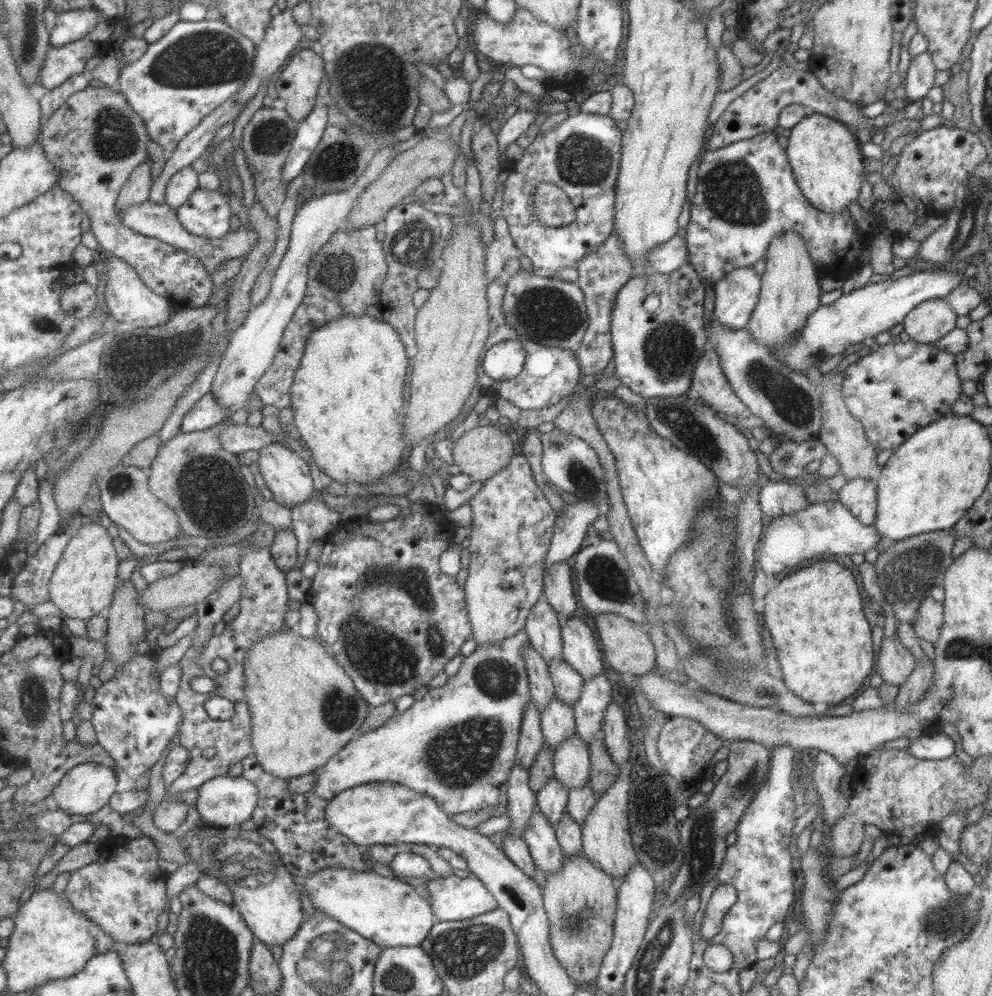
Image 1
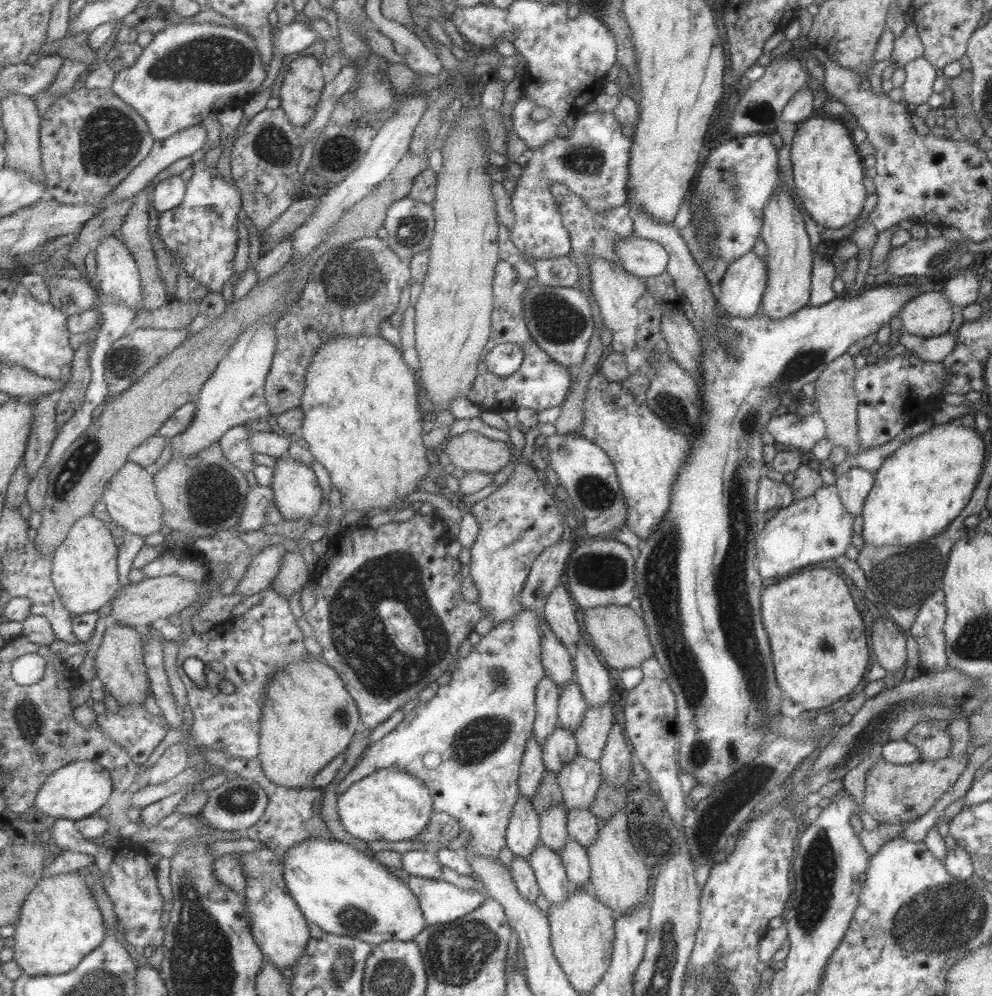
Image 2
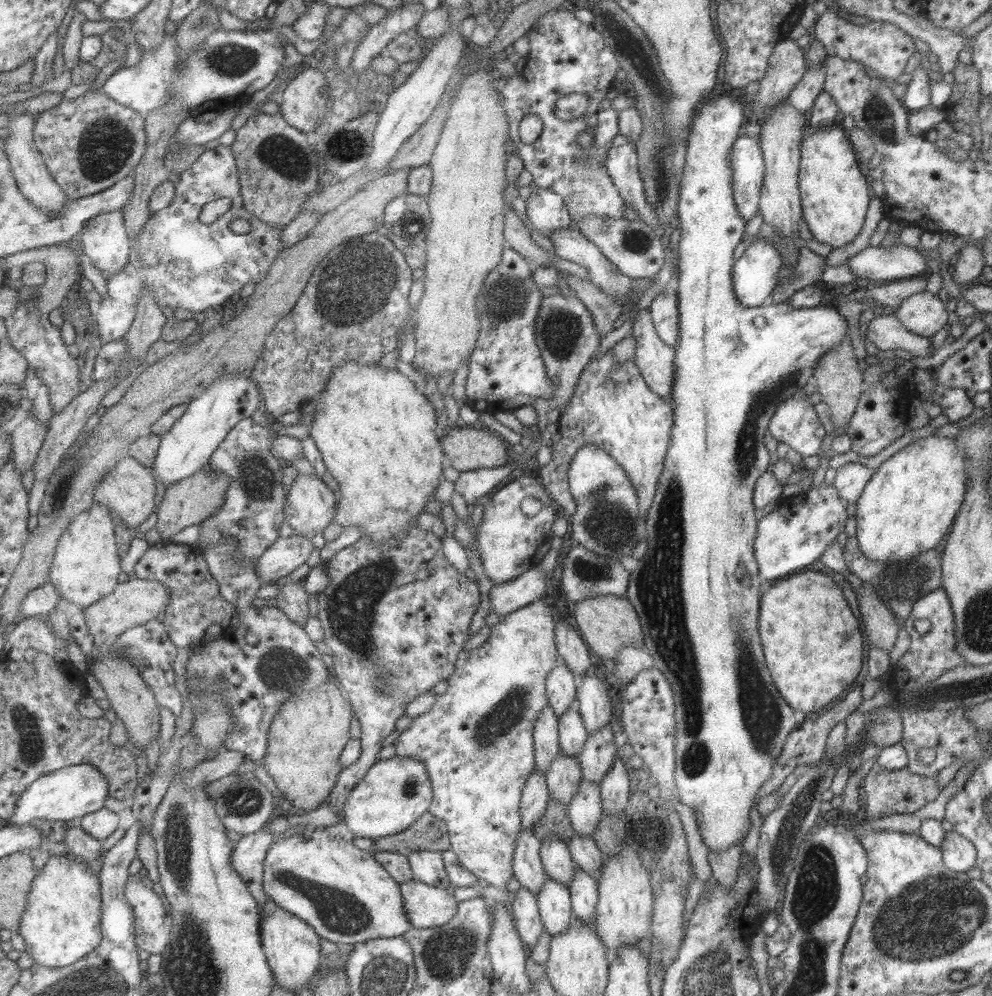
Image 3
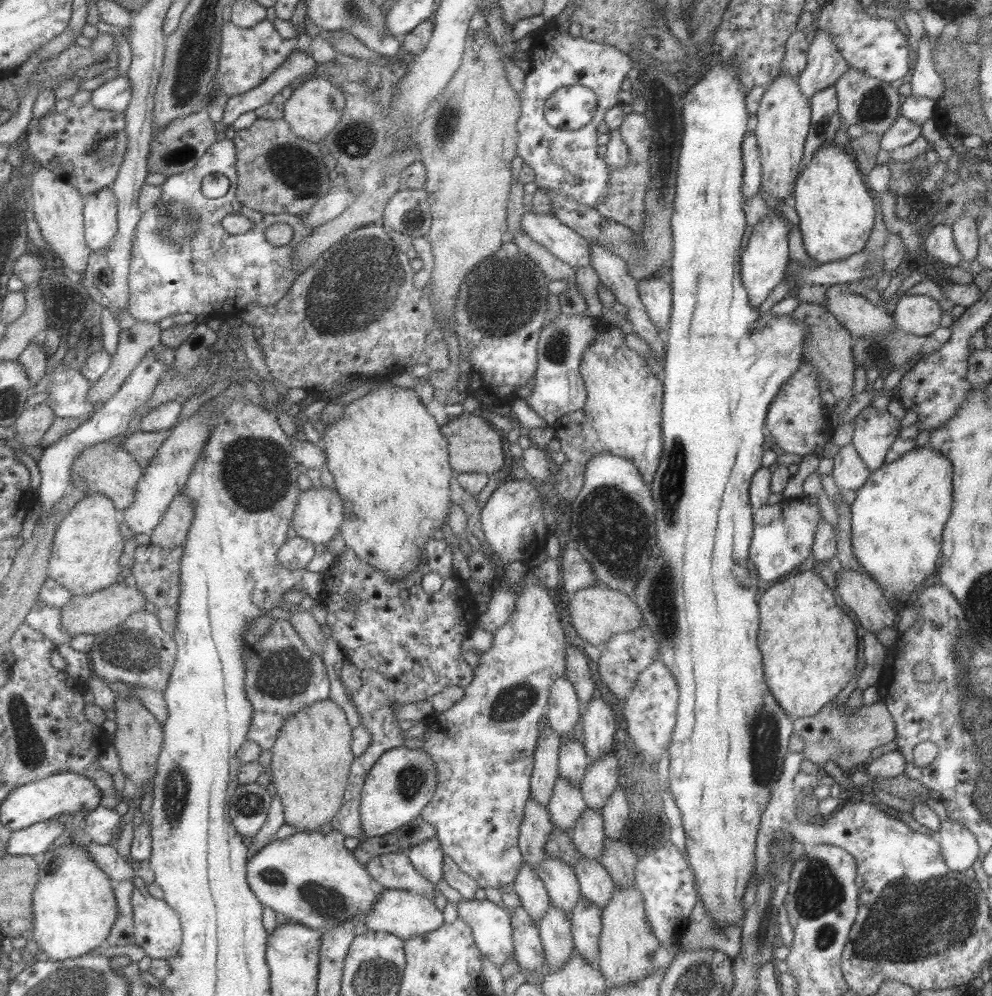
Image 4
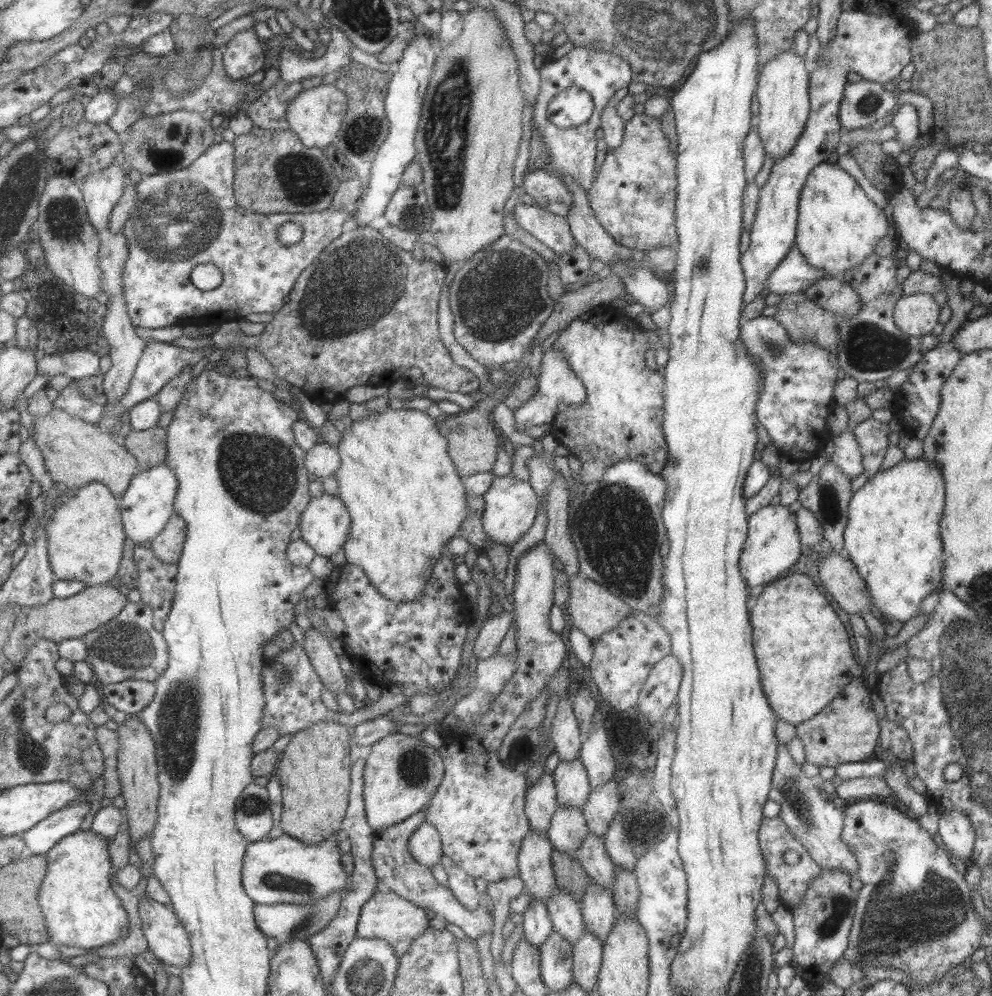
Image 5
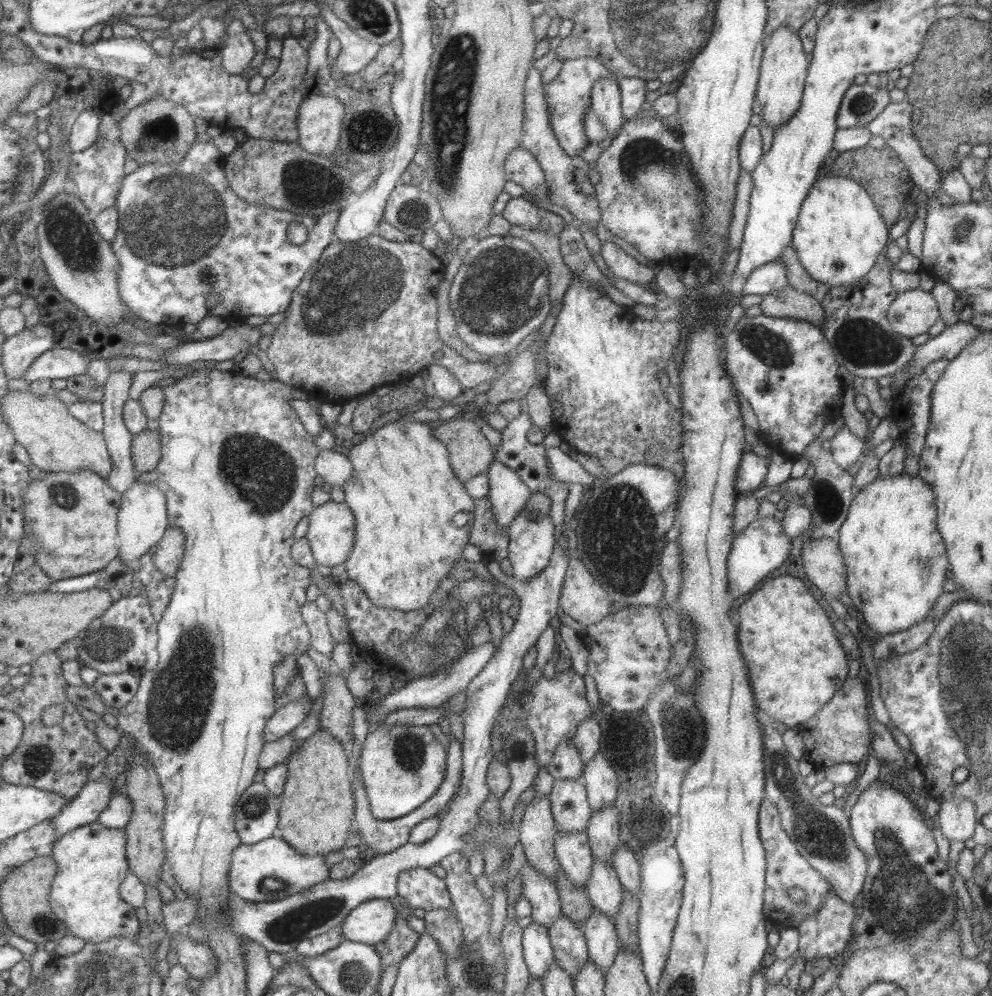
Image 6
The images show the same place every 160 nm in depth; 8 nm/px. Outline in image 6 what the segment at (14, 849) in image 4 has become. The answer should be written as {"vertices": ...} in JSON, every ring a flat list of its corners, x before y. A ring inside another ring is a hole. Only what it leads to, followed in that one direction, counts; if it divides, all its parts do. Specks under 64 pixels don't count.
{"vertices":[[101,777,98,780,89,780,82,792,64,808,57,818,51,820,57,828,57,836,63,838,81,826,99,821,99,817,105,813,105,809,111,803,113,790,116,790,115,780,111,778]]}

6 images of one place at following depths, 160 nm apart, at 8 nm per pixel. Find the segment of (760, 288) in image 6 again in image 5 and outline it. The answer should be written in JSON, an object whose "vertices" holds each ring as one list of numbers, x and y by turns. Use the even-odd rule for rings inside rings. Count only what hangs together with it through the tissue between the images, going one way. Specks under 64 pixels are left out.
{"vertices":[[795,243,786,252,781,262,769,271,764,293,776,295,795,294,804,291,809,284,827,278,822,270,809,266,803,255,796,249]]}

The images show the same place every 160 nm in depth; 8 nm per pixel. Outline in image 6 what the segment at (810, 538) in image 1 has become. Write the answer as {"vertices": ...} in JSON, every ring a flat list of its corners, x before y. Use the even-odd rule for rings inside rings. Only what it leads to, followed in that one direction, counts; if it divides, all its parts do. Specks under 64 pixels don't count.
{"vertices":[[773,517,756,518,739,534,734,535,727,553,726,594,729,598,732,600,741,594,752,592,768,572,779,568,787,558,789,542,790,538,782,531,780,522]]}

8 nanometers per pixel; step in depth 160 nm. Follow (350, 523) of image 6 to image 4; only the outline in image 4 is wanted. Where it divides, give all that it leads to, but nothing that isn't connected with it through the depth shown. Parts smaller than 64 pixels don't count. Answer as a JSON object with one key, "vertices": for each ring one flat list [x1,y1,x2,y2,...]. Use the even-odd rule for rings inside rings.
{"vertices":[[317,484,300,494,292,518,293,530,296,536,325,546,340,530,343,515,336,491]]}

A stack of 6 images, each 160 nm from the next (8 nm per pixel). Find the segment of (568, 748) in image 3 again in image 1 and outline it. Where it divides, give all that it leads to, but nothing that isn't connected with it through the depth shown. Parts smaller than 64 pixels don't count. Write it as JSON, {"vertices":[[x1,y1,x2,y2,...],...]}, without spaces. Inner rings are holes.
{"vertices":[[556,660,547,666,556,698,565,704,573,705,581,694,584,678,577,674,565,660]]}

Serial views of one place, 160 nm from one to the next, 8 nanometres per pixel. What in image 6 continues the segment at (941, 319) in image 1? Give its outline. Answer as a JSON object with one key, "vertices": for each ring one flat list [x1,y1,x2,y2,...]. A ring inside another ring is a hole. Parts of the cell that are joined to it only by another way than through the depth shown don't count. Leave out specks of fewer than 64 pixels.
{"vertices":[[918,287,897,293,887,308,887,321,893,331,909,338,927,333,939,318,940,313,933,296]]}

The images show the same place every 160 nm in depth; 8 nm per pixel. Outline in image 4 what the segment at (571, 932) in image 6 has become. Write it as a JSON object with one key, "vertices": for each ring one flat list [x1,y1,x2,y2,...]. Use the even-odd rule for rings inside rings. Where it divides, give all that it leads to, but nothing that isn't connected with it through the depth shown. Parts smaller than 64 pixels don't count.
{"vertices":[[545,856,536,873,544,884,549,903,555,909,561,909,568,920,580,896,573,869,556,858]]}

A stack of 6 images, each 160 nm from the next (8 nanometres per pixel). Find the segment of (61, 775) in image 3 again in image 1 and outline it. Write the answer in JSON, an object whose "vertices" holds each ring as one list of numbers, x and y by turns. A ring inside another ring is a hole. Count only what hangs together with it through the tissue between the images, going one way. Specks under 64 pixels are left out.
{"vertices":[[80,764,53,790,57,807,69,815,91,816,108,806,117,793,117,768]]}

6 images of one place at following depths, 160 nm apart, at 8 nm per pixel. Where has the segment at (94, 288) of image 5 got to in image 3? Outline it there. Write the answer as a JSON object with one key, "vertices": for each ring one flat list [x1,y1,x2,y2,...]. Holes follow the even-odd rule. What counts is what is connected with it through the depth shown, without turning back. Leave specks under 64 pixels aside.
{"vertices":[[29,113,19,116,15,114,10,121,9,136,7,135,4,149,8,152,20,191,25,195,25,198,43,210,60,212,71,198,61,188,60,182,57,182,52,171,49,170,40,147,36,145,36,134,34,133,36,120,37,116]]}

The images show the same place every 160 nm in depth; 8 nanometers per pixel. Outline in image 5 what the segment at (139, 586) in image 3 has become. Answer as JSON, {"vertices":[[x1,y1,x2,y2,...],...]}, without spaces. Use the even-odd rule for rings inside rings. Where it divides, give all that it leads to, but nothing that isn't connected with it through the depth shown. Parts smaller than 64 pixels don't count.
{"vertices":[[103,584,88,586,83,592,69,598,53,597,53,600,47,604,23,607,23,610,18,612,16,625,8,642,9,656,7,658,18,666,27,658,29,649,44,638,58,643,69,638,82,638,88,632,117,618,128,602,127,596,121,594,121,590,118,590,117,586]]}

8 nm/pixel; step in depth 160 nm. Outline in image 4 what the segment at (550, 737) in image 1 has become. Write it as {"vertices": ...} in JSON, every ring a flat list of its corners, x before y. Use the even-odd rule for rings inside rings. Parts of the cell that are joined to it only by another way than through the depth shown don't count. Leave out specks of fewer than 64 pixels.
{"vertices":[[557,776,557,781,551,791,551,799,546,805,552,827,570,832,585,808,580,787,575,787,571,785,571,782,563,781]]}

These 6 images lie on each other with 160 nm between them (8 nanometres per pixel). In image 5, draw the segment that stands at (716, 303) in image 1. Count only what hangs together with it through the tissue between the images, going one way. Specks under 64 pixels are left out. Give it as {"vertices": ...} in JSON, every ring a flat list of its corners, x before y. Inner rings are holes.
{"vertices":[[884,1,879,10,881,10,881,12,877,12,879,16,875,16,873,12,860,12,859,10,841,11,836,22,835,34,824,44,824,51,820,59,810,67,808,76,809,112,803,130,799,133,793,148,773,162,767,180,758,188,757,208,749,231,750,243,746,252,740,254,740,265,745,280,745,290,742,296,744,304,764,294,769,271,772,271,774,266,781,262,786,252,793,246,802,186,811,170,817,164,824,162,823,160,827,160,839,144,843,128,838,119,838,106,842,99,843,88,847,83,845,74,849,71,856,72,864,80,883,85,899,75,903,66,912,60,910,48,912,37,916,33,913,26,909,24,906,16,899,13,899,7,893,6,889,1]]}

